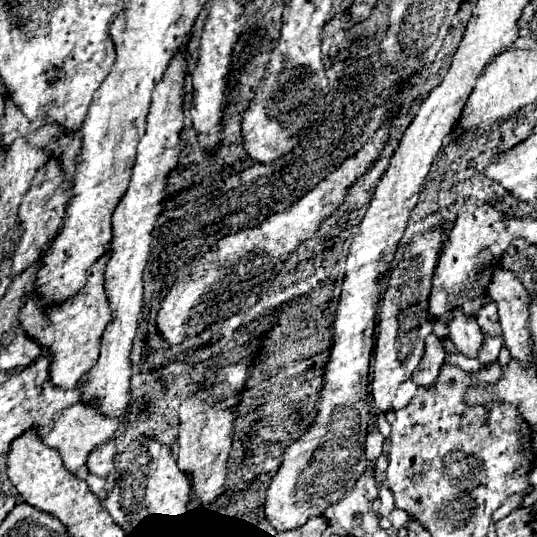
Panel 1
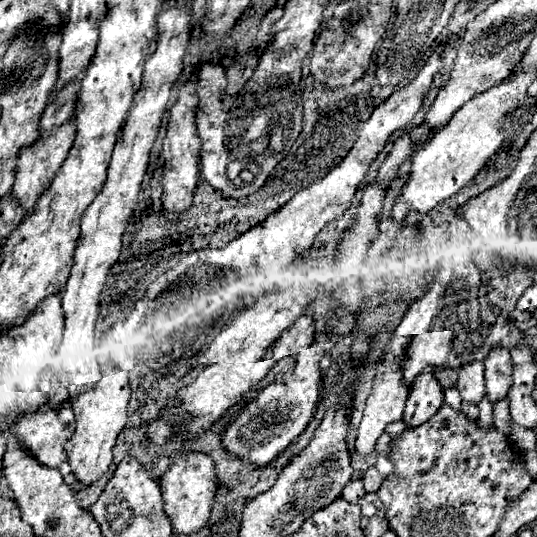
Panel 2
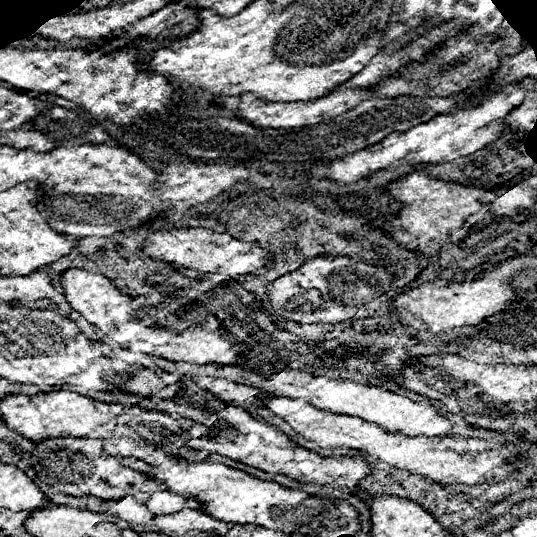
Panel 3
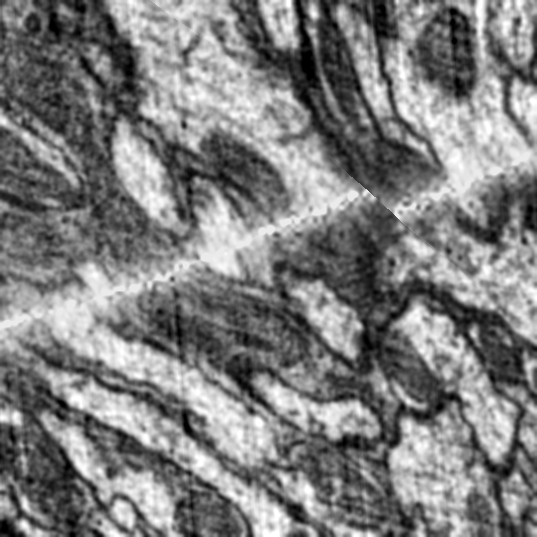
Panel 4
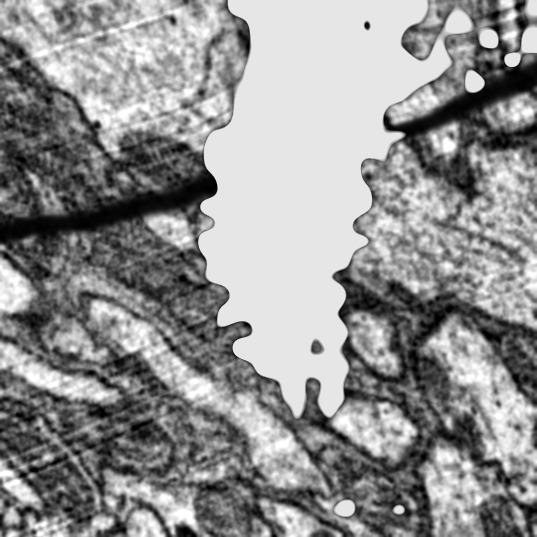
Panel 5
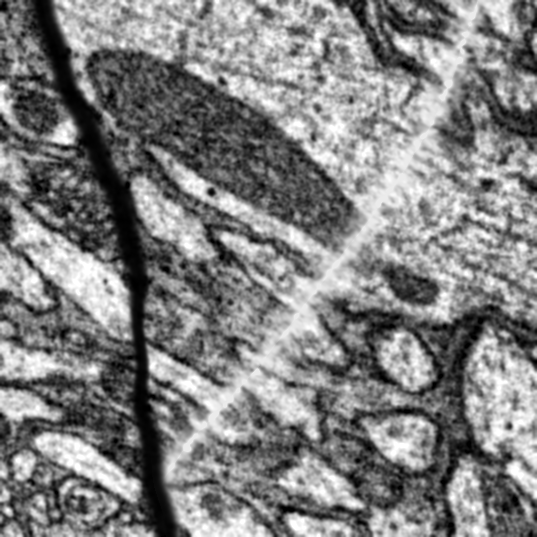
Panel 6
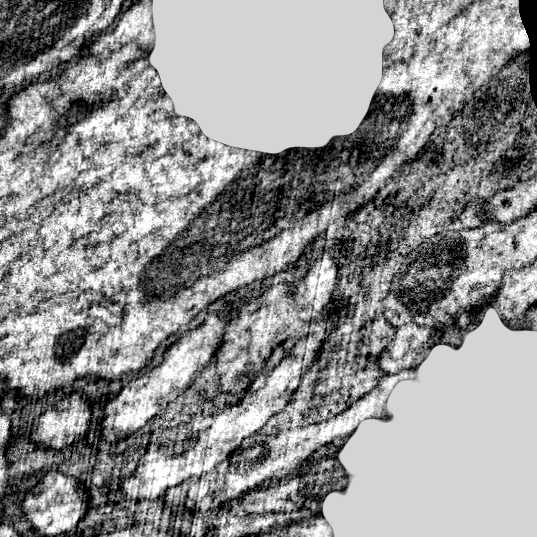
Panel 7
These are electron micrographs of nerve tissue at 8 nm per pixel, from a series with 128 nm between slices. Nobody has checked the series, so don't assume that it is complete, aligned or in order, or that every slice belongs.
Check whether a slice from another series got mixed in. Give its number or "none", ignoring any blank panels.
none

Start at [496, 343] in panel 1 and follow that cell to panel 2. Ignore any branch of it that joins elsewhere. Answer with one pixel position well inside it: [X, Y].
[485, 406]

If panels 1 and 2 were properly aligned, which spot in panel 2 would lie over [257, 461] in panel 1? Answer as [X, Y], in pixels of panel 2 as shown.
[241, 466]

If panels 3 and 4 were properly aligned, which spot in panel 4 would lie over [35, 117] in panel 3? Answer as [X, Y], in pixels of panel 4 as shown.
[508, 343]

